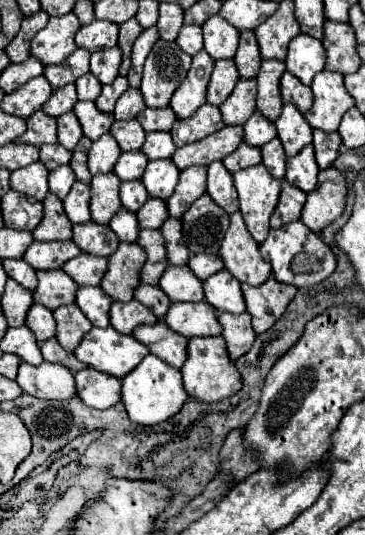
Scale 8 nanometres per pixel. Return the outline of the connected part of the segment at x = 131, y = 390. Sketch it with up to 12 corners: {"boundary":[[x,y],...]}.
{"boundary":[[156,355],[122,379],[134,423],[176,415],[188,393],[180,369]]}

